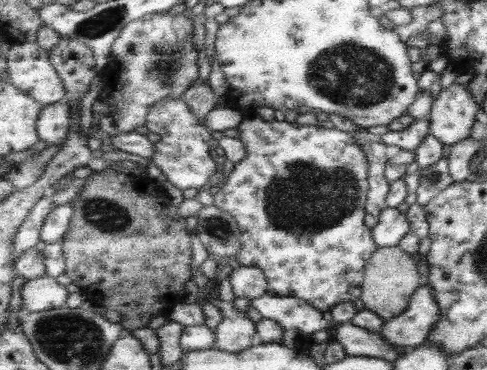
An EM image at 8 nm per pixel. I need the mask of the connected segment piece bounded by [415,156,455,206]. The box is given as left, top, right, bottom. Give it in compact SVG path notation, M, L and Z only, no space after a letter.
M442 156L435 164L421 170L420 184L416 192L419 204L429 204L442 190L451 186L455 180L450 173L448 156Z

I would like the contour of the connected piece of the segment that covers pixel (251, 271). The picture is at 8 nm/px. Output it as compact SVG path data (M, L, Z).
M241 266L232 270L229 278L236 297L254 301L269 293L269 279L265 272L259 268Z

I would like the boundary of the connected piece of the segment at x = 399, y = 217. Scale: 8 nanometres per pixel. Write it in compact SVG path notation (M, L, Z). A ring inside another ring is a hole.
M387 207L382 210L379 222L374 226L374 235L377 247L398 246L406 234L411 233L411 223L408 216L397 208Z

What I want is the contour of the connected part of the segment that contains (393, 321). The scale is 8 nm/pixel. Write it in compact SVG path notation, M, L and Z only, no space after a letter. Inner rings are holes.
M422 284L411 299L410 306L399 317L393 317L385 320L375 312L364 308L353 317L350 322L355 323L355 326L363 327L371 332L380 332L385 340L394 344L396 348L402 350L414 350L417 346L424 344L435 328L436 322L442 317L442 311L438 304L438 299L435 298L434 290L428 284Z

